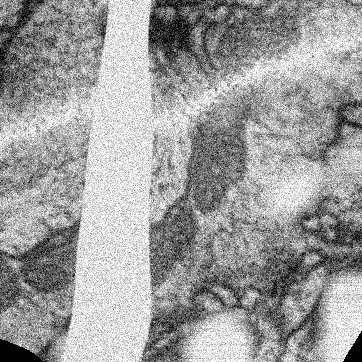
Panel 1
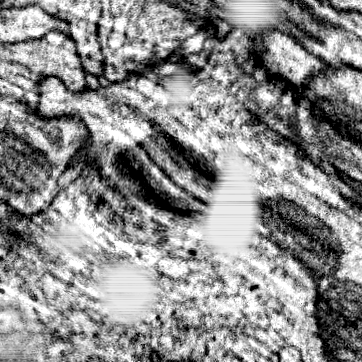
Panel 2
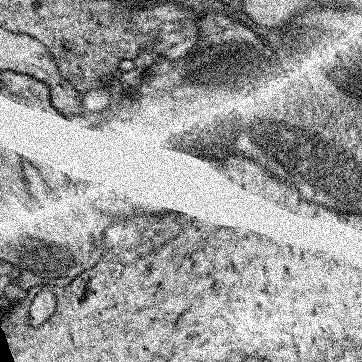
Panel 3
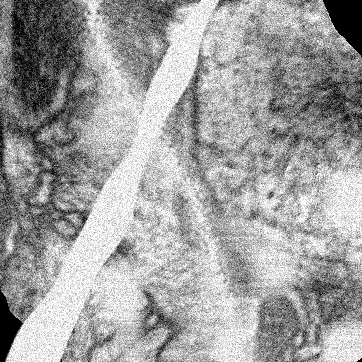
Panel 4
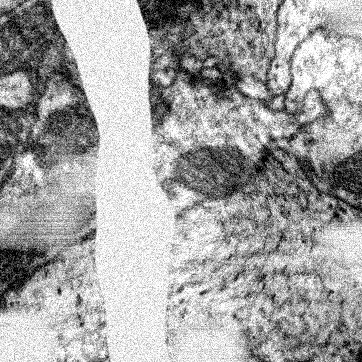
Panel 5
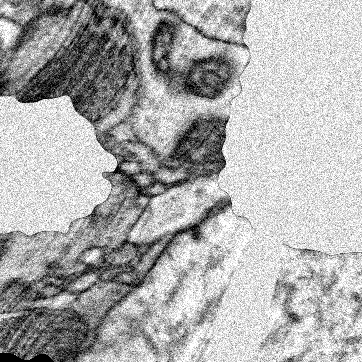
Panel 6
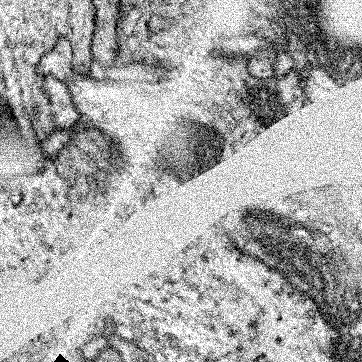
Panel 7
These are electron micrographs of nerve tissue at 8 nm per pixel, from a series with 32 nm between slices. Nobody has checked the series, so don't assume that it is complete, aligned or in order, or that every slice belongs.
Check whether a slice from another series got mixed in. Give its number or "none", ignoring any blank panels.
6

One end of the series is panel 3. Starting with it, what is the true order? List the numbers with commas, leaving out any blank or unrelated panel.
3, 5, 7, 2, 4, 1

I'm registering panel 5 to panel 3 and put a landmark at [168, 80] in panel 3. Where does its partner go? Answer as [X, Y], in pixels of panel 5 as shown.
[183, 98]

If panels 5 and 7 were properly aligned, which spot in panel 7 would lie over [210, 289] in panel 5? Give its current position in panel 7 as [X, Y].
[174, 306]

